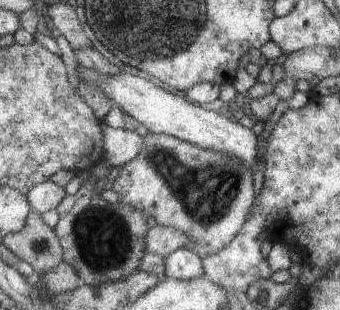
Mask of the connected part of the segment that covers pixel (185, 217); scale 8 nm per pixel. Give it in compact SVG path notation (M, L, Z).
M150 132L142 138L142 150L122 165L118 176L112 181L112 190L118 193L119 202L141 210L148 217L154 218L158 225L172 227L184 233L191 241L192 250L201 259L230 244L252 214L256 194L251 168L235 156L196 146L172 135Z

